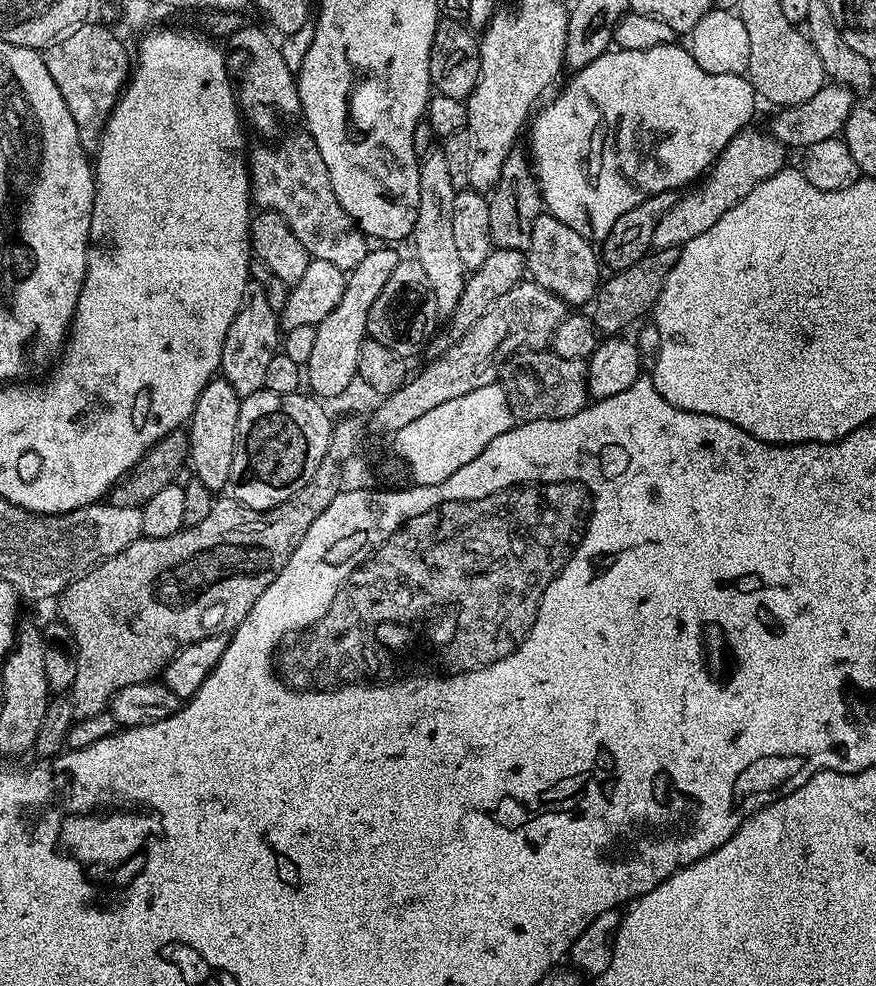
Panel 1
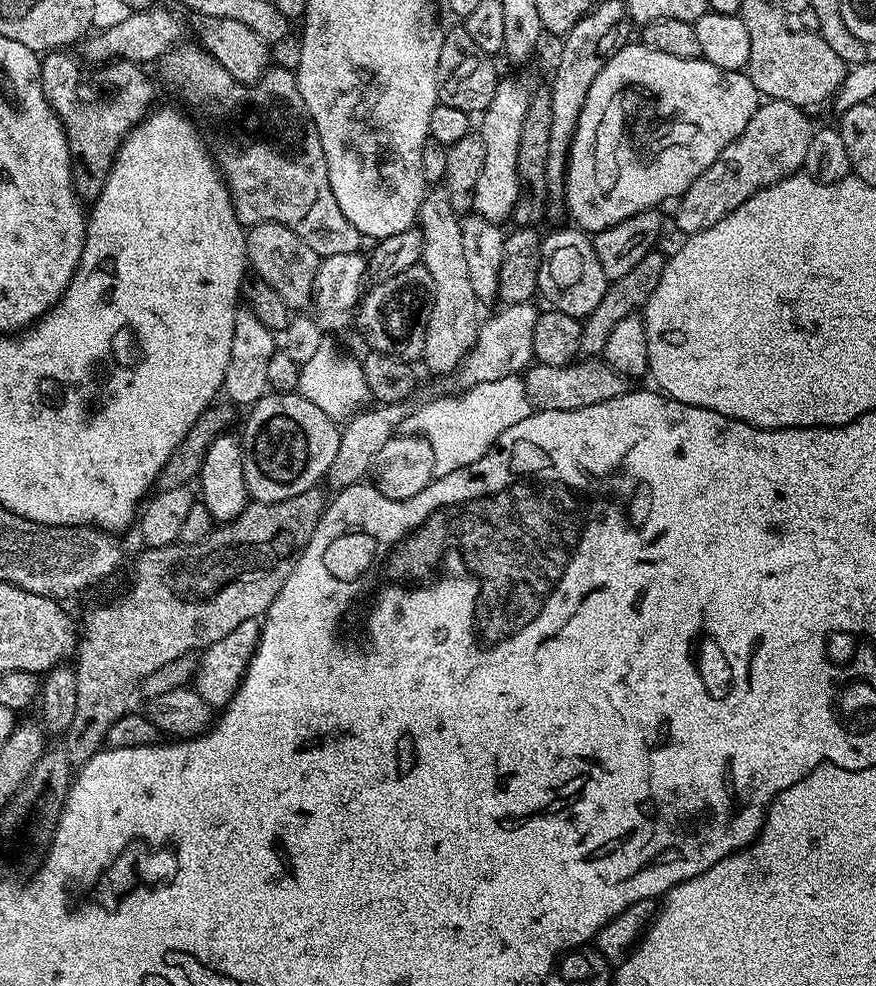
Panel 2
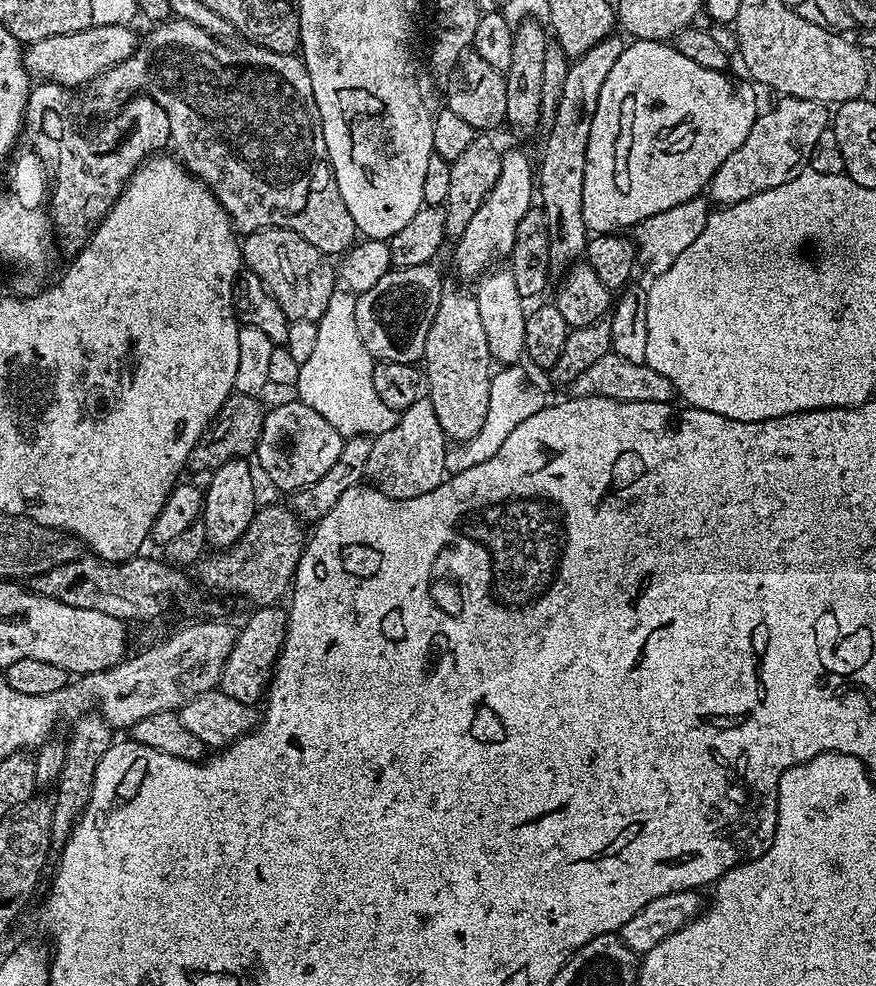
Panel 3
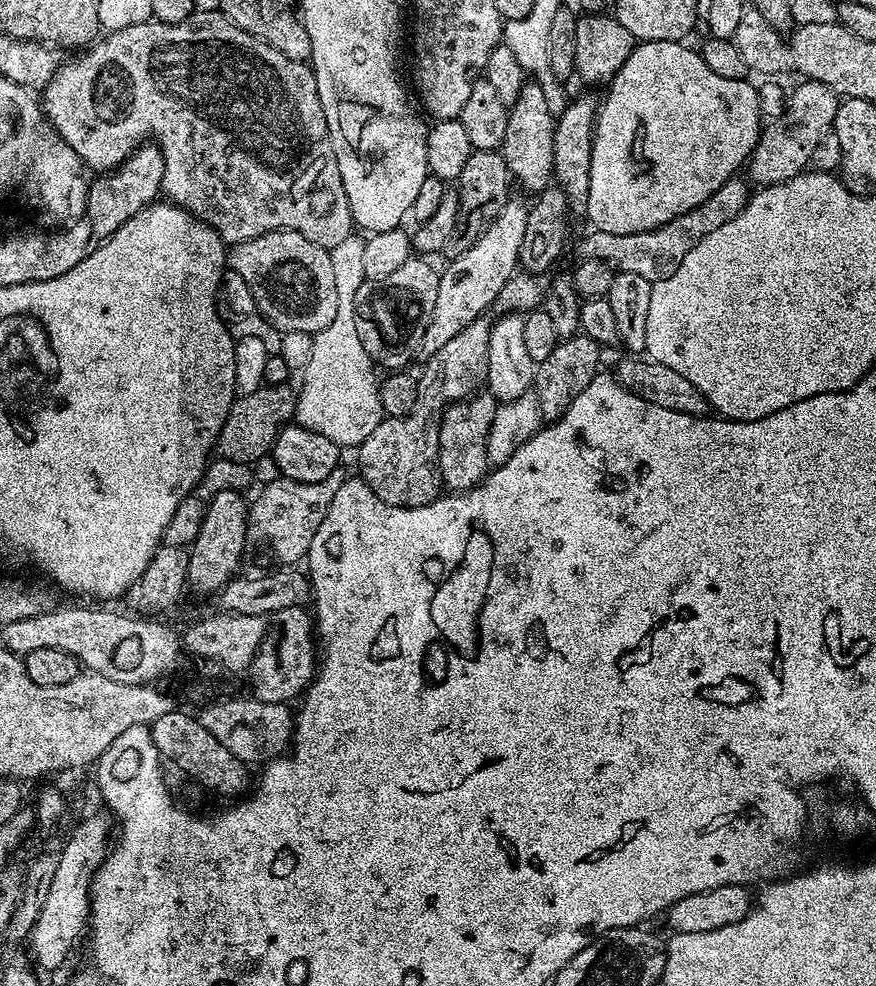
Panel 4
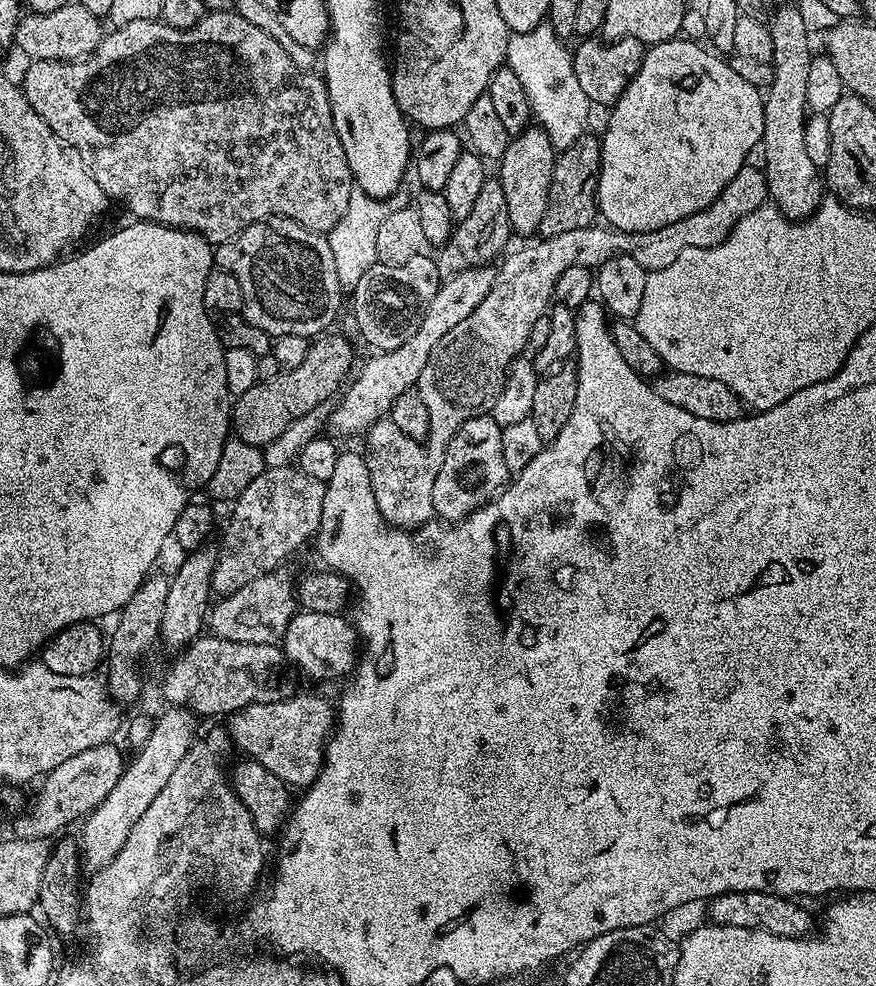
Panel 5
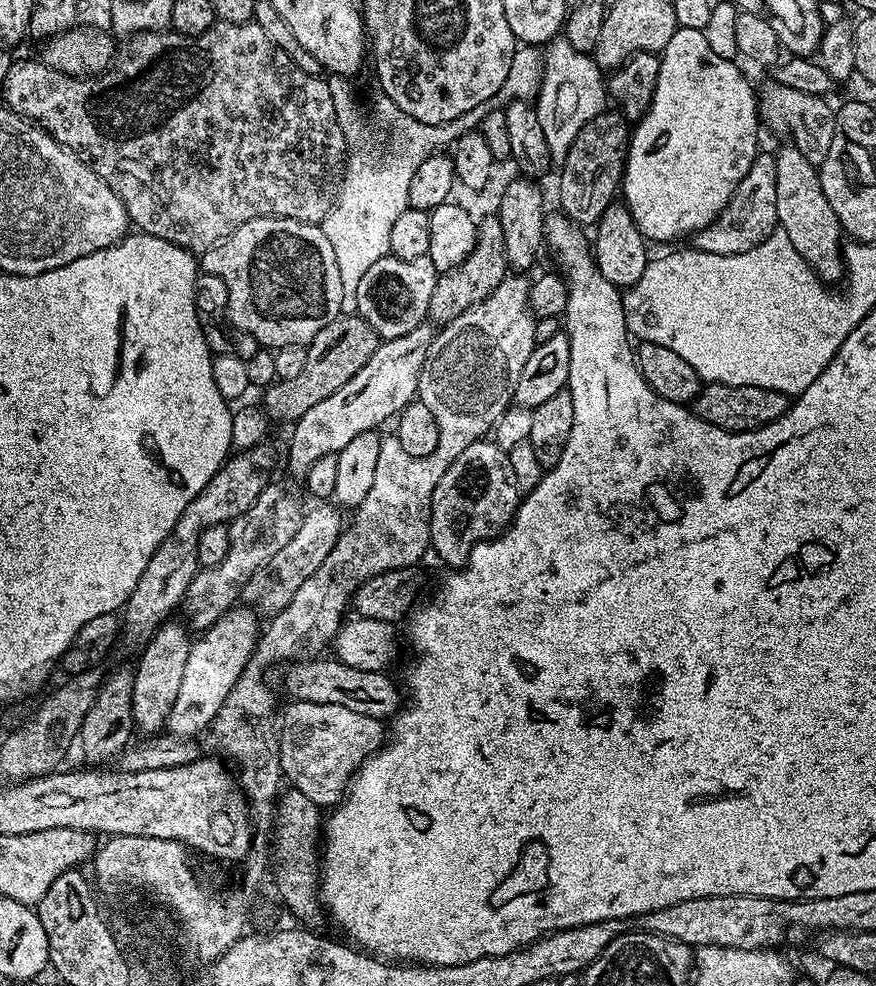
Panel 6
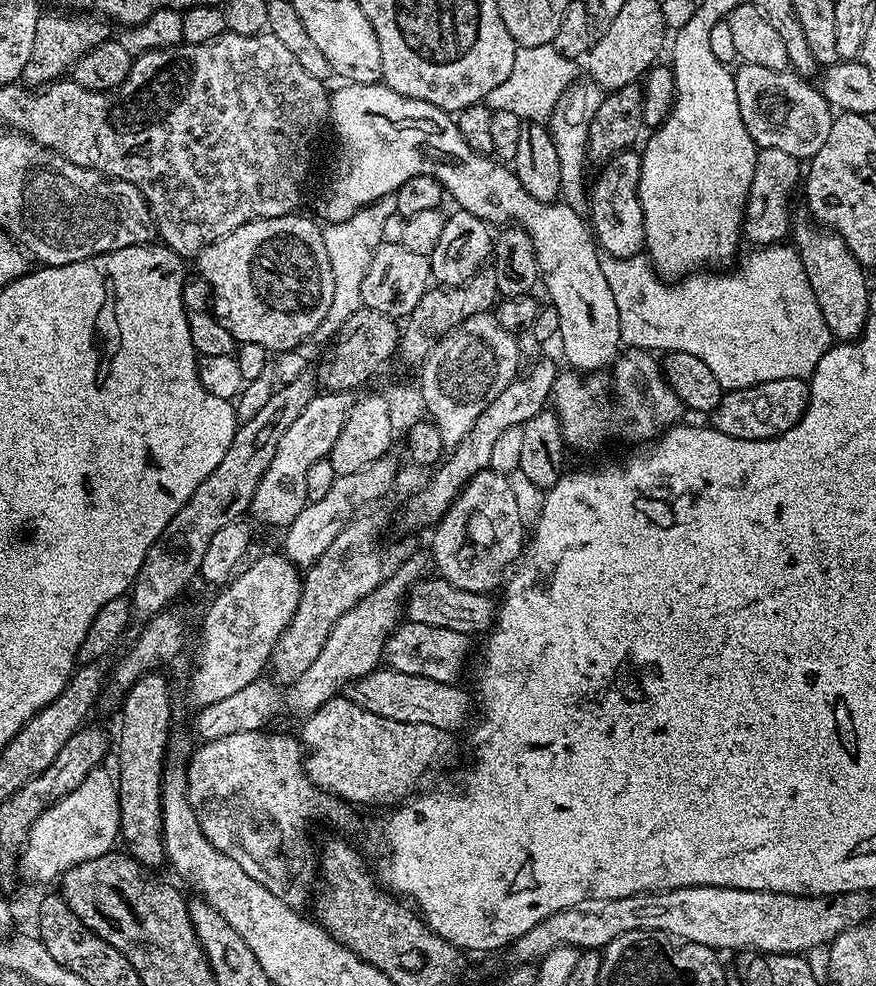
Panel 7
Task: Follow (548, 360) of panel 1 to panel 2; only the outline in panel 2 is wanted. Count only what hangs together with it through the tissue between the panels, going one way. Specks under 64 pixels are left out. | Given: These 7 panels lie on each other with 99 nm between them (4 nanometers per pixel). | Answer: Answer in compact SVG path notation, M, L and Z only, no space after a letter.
M580 358L566 366L546 366L533 363L523 373L524 390L533 409L578 410L582 406L594 406L610 398L618 398L629 391L629 381L620 372L614 371L600 358Z

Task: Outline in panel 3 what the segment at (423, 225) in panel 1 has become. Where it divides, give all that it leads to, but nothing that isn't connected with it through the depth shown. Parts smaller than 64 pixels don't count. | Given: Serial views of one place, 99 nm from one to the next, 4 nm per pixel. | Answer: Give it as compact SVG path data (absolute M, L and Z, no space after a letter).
M445 287L442 298L438 302L438 314L434 314L434 322L430 326L430 334L426 334L426 346L422 357L422 372L426 377L426 396L432 399L430 403L430 412L438 423L439 431L443 432L445 437L452 442L463 442L474 438L482 430L482 422L486 422L486 410L490 406L490 390L492 389L492 378L494 375L494 361L490 354L490 342L486 338L486 329L482 327L482 317L478 314L478 302L471 291L463 292L460 288Z

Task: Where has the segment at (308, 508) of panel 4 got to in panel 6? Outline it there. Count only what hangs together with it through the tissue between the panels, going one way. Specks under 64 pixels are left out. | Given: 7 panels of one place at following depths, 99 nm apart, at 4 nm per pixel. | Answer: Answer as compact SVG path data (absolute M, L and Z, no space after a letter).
M279 482L268 484L266 490L258 494L254 506L228 525L228 549L220 564L201 567L190 582L182 601L187 627L197 633L205 632L218 622L218 618L222 618L222 614L237 607L249 578L259 568L264 568L266 562L270 562L270 558L274 558L290 538L294 538L294 534L298 534L301 515L300 500L290 489L283 488Z

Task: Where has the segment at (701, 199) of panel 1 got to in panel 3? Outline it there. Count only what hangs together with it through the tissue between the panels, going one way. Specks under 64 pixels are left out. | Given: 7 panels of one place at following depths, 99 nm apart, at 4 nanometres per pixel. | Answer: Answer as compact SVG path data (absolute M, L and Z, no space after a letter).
M785 96L777 101L769 112L761 111L757 115L750 134L746 134L746 142L718 166L706 189L707 195L717 200L717 205L731 206L754 194L762 194L762 190L774 190L774 186L798 178L798 174L809 167L818 138L829 131L829 109L819 100L797 96Z

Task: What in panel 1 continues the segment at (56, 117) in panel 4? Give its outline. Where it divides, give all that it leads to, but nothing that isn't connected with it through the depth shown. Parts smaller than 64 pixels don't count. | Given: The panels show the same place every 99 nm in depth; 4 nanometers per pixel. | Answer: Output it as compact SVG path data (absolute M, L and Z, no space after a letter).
M304 130L287 136L279 142L265 143L268 144L265 148L256 148L253 152L251 149L253 205L266 212L277 212L286 226L294 230L294 238L306 246L311 259L331 262L345 270L358 266L370 250L369 237L360 231L350 214L342 210L334 194L334 186L330 186L330 174L326 170L326 162L322 162L322 154L314 138Z

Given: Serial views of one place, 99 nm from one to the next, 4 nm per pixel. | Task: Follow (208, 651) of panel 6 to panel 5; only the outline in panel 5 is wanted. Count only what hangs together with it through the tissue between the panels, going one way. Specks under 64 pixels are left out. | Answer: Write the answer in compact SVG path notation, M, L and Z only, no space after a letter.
M183 706L165 707L165 712L160 717L155 717L150 738L146 738L144 744L139 745L136 757L127 761L120 781L106 794L106 798L96 808L93 808L87 816L83 817L80 828L80 848L78 856L82 861L85 873L97 872L102 866L112 860L114 854L122 846L138 818L146 814L146 806L158 798L162 786L166 786L171 772L176 769L178 762L190 751L197 739L196 723L198 717L190 708Z

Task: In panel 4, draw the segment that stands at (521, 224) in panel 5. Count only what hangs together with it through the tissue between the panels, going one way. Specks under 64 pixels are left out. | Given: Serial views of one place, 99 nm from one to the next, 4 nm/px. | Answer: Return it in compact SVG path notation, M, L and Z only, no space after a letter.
M525 82L522 94L510 105L506 122L506 138L498 151L504 156L512 179L531 194L539 194L553 183L554 177L554 130L556 116L546 102L546 94L539 82Z

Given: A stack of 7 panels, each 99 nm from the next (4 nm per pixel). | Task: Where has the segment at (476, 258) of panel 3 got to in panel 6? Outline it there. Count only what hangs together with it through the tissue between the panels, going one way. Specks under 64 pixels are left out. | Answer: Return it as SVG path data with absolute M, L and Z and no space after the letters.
M422 323L410 330L410 334L402 334L402 338L383 341L374 354L370 354L370 362L366 362L366 366L362 366L362 370L358 370L358 374L354 374L346 386L342 386L342 390L334 390L330 398L322 398L318 406L310 406L310 410L306 410L306 414L295 421L293 428L296 429L288 444L288 468L296 478L306 475L318 458L326 454L338 454L350 446L358 434L376 432L379 424L399 417L400 411L417 399L422 362L433 335L433 329L427 323Z

